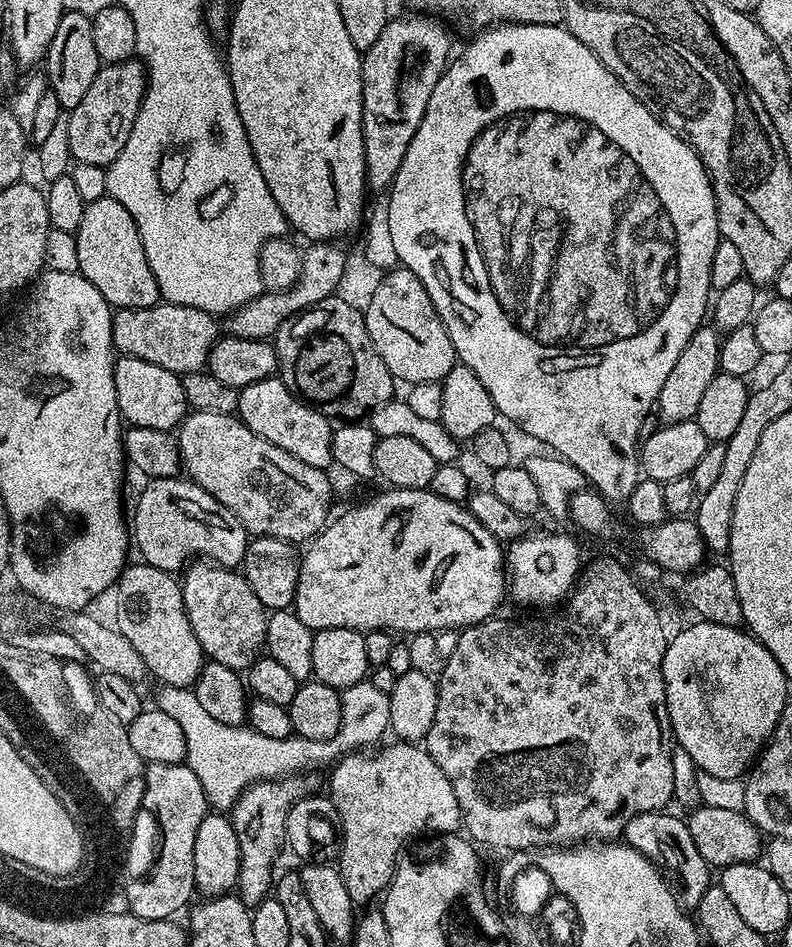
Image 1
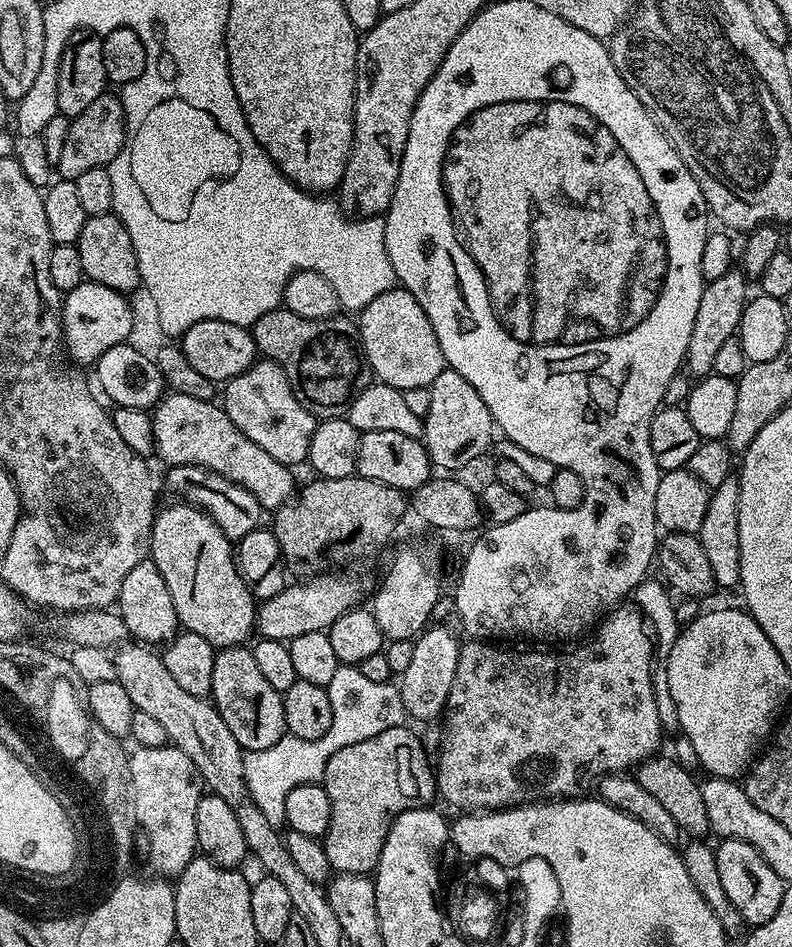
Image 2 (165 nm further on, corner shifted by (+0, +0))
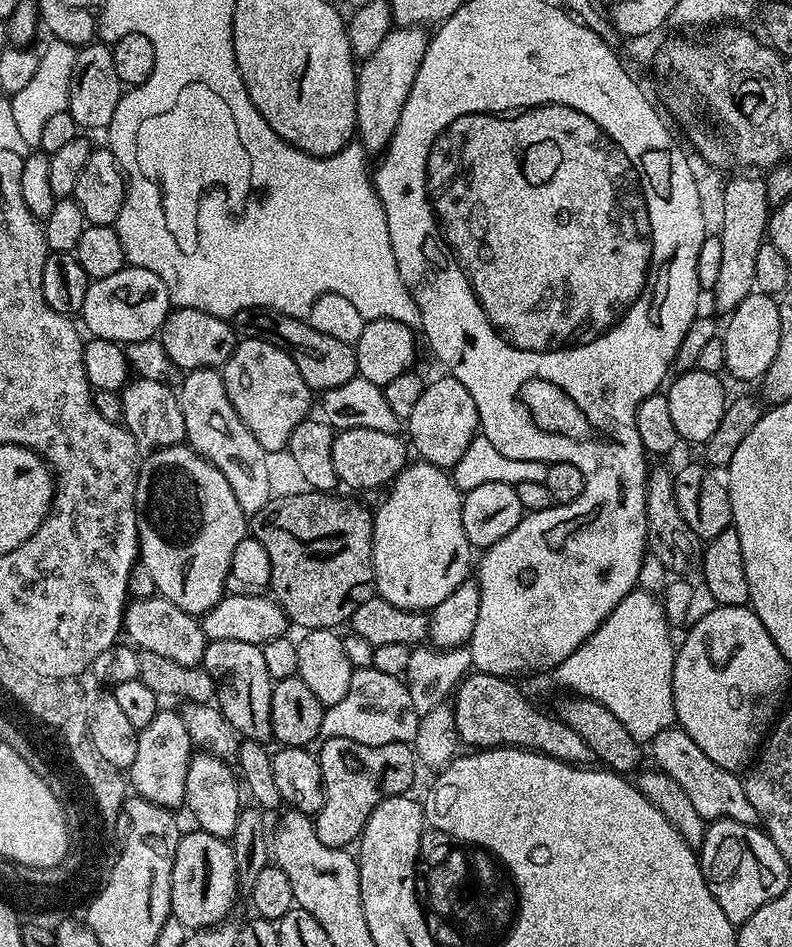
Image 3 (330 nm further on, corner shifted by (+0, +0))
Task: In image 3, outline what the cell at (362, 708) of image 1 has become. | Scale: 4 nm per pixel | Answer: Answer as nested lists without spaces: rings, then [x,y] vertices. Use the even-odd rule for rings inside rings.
[[[374,667],[358,668],[350,678],[346,698],[325,707],[320,734],[324,740],[350,738],[350,742],[362,742],[366,746],[411,745],[420,720],[410,699],[410,690],[401,677],[382,674],[382,670]]]

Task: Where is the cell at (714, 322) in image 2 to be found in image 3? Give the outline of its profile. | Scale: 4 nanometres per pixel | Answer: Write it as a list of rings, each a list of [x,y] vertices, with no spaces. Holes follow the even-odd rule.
[[[736,174],[725,186],[725,209],[720,232],[722,242],[722,267],[718,273],[718,282],[714,289],[716,308],[723,314],[730,314],[754,291],[754,270],[758,259],[758,250],[766,242],[770,232],[770,209],[766,194],[765,181],[756,174]]]

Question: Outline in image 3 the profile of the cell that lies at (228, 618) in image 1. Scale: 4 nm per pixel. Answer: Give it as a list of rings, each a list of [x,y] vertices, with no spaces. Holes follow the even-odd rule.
[[[184,442],[149,451],[141,459],[138,486],[136,487],[136,525],[140,535],[138,560],[146,570],[150,570],[150,578],[154,578],[157,593],[165,596],[170,602],[174,602],[174,606],[186,610],[191,616],[197,618],[203,617],[204,613],[213,608],[226,594],[224,583],[230,570],[230,558],[234,558],[234,549],[238,547],[238,542],[242,542],[242,538],[249,535],[250,532],[250,524],[246,519],[246,514],[242,510],[242,506],[238,506],[238,500],[234,498],[234,490],[230,490],[230,482],[226,482],[222,470],[218,470],[216,465],[199,456],[195,450],[189,448],[187,443]]]

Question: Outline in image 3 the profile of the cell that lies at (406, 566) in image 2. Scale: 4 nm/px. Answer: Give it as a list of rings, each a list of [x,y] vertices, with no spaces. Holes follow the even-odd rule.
[[[423,462],[409,463],[387,492],[388,497],[372,517],[372,569],[376,575],[376,590],[382,599],[402,610],[427,613],[462,586],[474,568],[474,549],[466,538],[466,530],[462,530],[464,498],[445,469]]]

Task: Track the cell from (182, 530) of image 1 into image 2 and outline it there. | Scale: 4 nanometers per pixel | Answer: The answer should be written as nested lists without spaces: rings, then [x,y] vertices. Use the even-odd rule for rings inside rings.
[[[193,464],[172,466],[167,471],[168,488],[176,495],[173,497],[195,504],[197,508],[208,513],[217,526],[223,530],[226,539],[233,542],[243,542],[246,534],[261,527],[261,506],[254,498],[254,494],[250,494],[250,490],[246,490],[241,484],[230,482],[224,476],[218,475],[217,472],[211,472]]]

